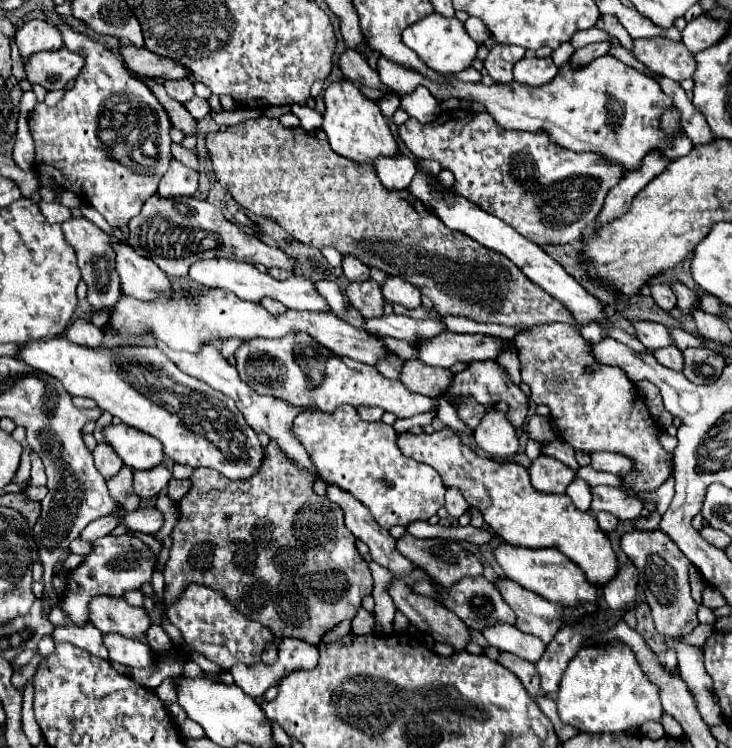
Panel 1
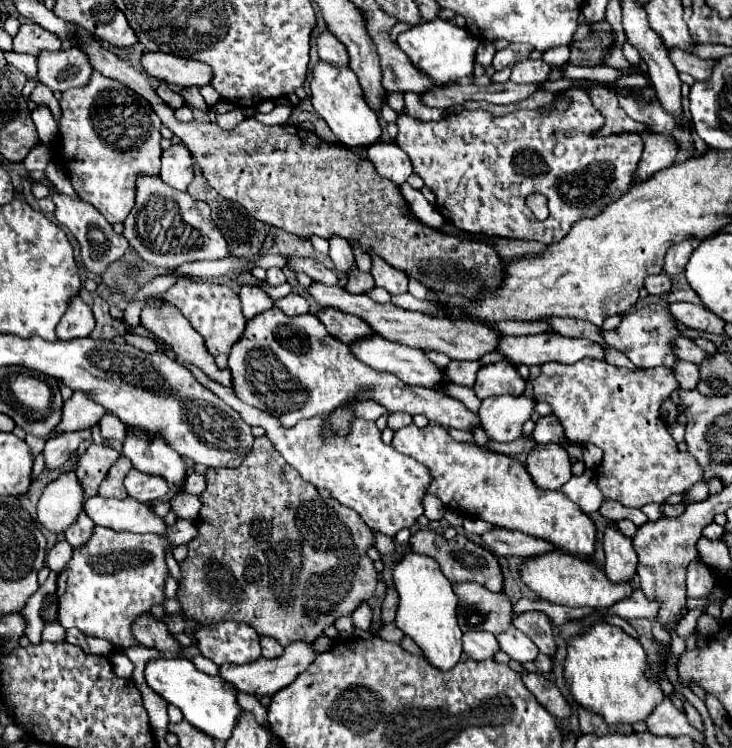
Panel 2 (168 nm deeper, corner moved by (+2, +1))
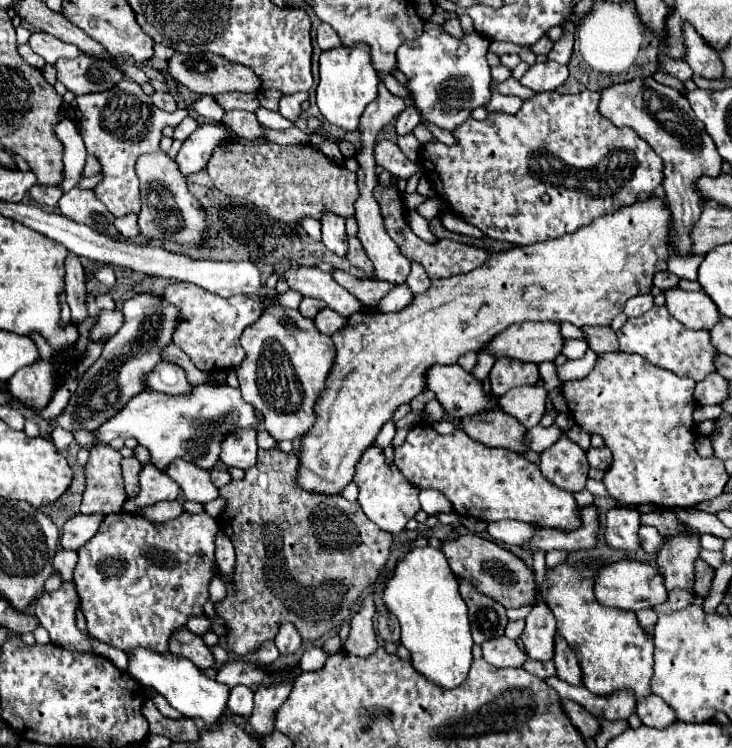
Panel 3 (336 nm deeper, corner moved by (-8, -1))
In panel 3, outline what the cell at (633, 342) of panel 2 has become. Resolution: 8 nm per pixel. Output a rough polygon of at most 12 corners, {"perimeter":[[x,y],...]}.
{"perimeter":[[667,307],[628,318],[621,351],[703,381],[715,373],[709,331]]}

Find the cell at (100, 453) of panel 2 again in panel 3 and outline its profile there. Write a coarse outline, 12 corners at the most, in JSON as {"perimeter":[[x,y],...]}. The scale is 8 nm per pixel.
{"perimeter":[[95,445],[81,513],[119,513],[121,453]]}

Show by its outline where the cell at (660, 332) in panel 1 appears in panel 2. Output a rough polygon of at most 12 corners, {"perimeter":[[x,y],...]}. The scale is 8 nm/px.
{"perimeter":[[683,335],[673,343],[679,359],[695,365],[707,357],[691,339]]}

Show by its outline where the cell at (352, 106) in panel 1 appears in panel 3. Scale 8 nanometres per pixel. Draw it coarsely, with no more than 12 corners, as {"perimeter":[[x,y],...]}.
{"perimeter":[[367,45],[321,53],[317,107],[357,131],[377,99]]}

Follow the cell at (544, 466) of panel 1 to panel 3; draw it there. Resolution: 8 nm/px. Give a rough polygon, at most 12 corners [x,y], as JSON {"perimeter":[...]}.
{"perimeter":[[563,435],[539,469],[557,487],[585,489],[585,451]]}

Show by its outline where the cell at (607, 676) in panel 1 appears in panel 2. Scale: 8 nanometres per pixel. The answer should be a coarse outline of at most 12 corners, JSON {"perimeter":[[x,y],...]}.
{"perimeter":[[595,623],[567,645],[573,701],[607,725],[645,721],[667,699],[645,649]]}

